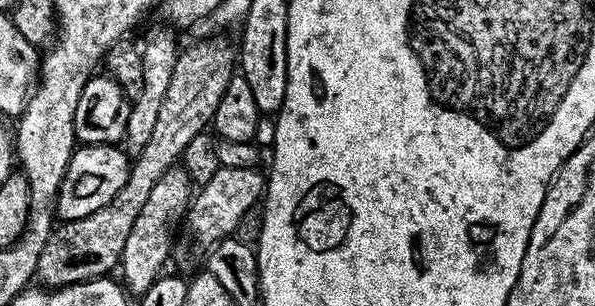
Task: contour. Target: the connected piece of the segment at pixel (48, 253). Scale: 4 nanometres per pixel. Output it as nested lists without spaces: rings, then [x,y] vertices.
[[[206,36],[194,40],[194,45],[186,49],[184,46],[178,52],[163,107],[159,107],[159,115],[155,118],[155,132],[147,142],[147,147],[143,147],[143,151],[136,154],[130,164],[129,178],[127,183],[123,183],[123,191],[119,191],[119,195],[115,195],[107,207],[91,211],[91,215],[83,219],[61,221],[54,228],[39,255],[36,267],[36,280],[42,286],[54,289],[77,285],[79,282],[108,276],[118,268],[124,244],[127,243],[127,234],[131,232],[131,227],[135,227],[135,219],[139,219],[139,211],[143,211],[143,203],[147,203],[151,187],[155,187],[165,172],[180,162],[187,143],[191,143],[195,135],[210,128],[215,107],[219,107],[223,91],[227,91],[227,83],[231,83],[235,75],[239,65],[239,49],[223,36]]]

